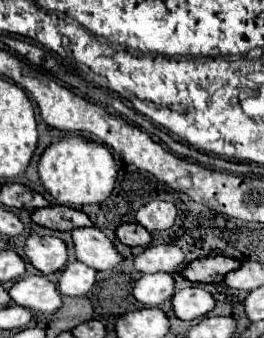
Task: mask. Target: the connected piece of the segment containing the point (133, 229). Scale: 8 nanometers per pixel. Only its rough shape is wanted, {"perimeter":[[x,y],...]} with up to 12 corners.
{"perimeter":[[137,223],[119,225],[115,235],[123,245],[147,247],[151,233]]}

